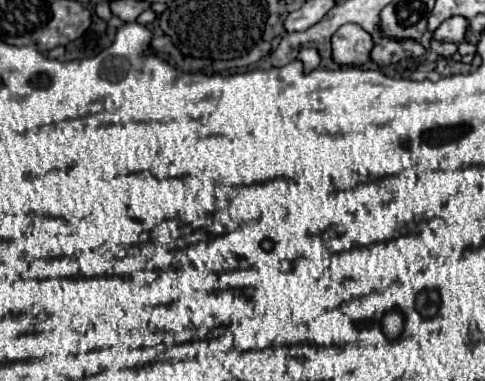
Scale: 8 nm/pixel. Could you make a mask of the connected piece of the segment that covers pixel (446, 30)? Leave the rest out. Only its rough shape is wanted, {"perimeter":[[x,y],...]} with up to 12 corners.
{"perimeter":[[451,17],[433,33],[437,41],[459,45],[469,21]]}

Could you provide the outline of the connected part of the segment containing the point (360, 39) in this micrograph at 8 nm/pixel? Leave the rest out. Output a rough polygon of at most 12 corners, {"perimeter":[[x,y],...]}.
{"perimeter":[[355,23],[339,27],[333,61],[363,65],[371,35]]}

